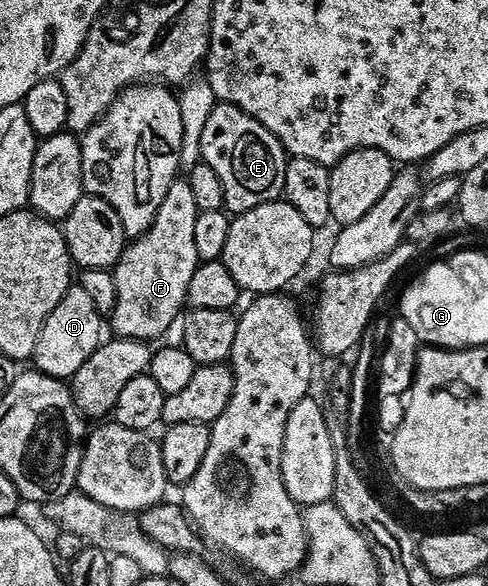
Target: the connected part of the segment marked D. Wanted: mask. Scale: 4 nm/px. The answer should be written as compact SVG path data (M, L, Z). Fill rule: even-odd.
M71 286L64 301L60 301L60 305L52 309L52 317L44 321L40 341L34 350L33 366L53 379L73 380L74 375L80 373L80 369L88 361L88 357L92 357L92 353L96 353L103 342L102 323L104 327L104 317L96 309L92 297L84 293L82 286Z

